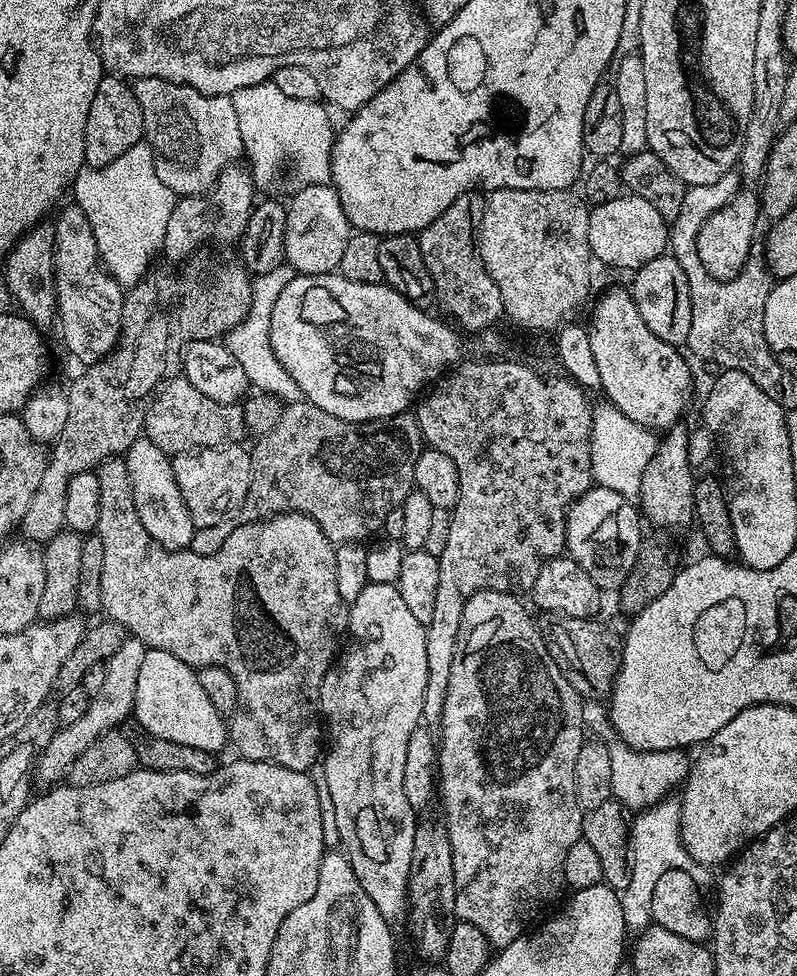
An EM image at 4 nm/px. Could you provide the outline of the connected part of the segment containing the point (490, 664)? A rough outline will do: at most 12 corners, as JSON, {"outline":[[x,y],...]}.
{"outline":[[519,595],[462,610],[438,729],[456,919],[566,888],[585,701]]}

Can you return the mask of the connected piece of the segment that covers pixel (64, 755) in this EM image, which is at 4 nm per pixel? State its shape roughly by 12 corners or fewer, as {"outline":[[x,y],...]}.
{"outline":[[125,638],[78,722],[57,728],[34,772],[63,781],[74,758],[133,715],[146,646]]}

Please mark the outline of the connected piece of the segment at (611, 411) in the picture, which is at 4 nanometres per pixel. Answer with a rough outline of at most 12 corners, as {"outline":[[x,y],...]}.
{"outline":[[609,402],[592,410],[593,481],[629,498],[658,436]]}

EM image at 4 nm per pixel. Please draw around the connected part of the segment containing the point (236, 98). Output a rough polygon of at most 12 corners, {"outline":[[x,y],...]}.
{"outline":[[270,82],[231,97],[252,183],[332,183],[323,103]]}

